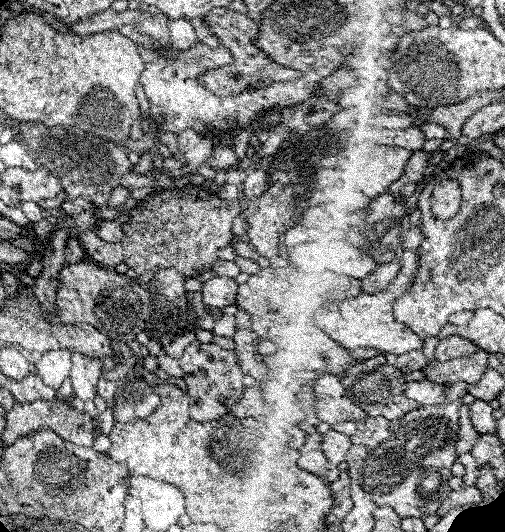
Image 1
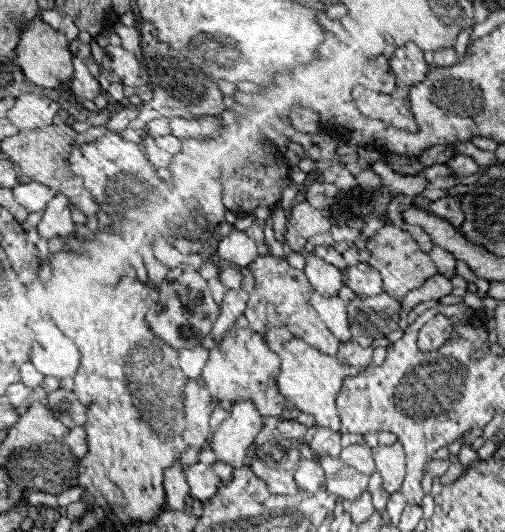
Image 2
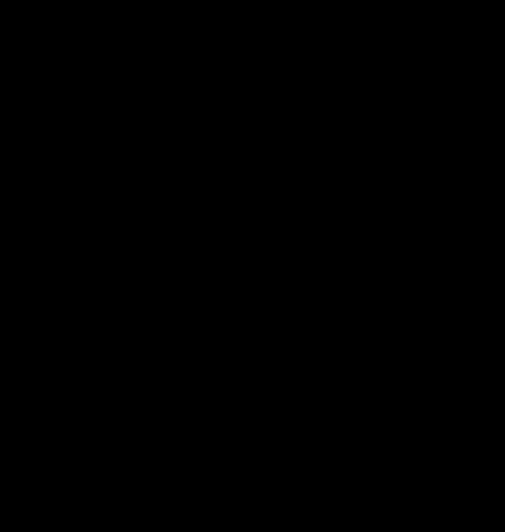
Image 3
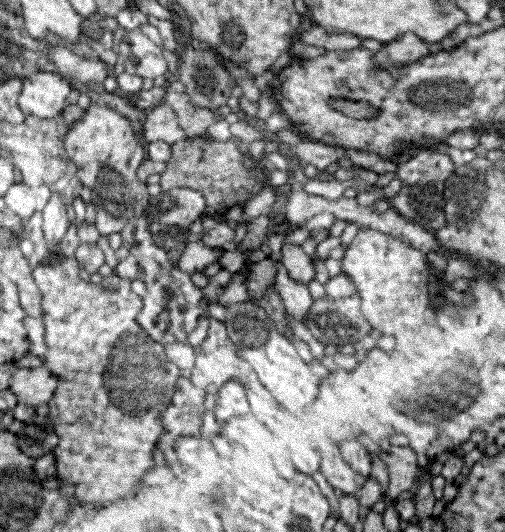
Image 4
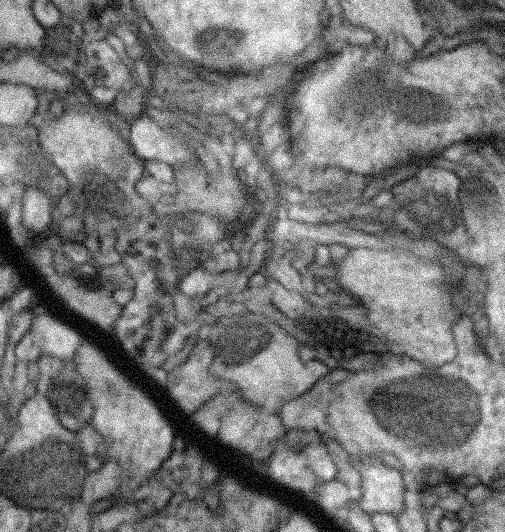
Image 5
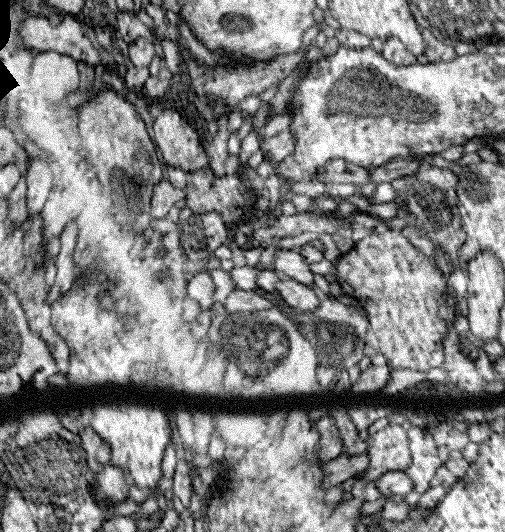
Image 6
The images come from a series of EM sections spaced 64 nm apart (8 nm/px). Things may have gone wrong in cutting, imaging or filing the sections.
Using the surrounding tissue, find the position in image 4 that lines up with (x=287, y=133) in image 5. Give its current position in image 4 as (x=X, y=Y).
(x=285, y=118)

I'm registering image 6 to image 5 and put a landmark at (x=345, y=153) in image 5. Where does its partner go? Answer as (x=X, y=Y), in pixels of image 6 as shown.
(x=346, y=147)

